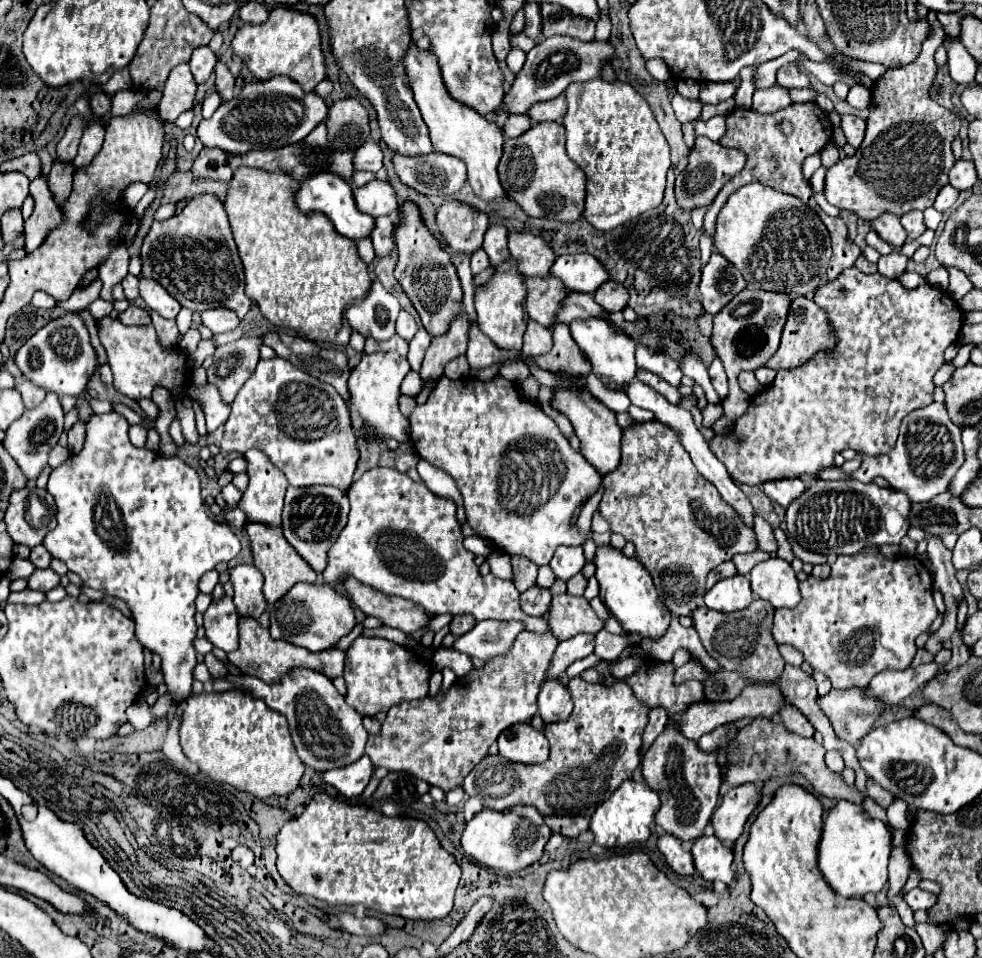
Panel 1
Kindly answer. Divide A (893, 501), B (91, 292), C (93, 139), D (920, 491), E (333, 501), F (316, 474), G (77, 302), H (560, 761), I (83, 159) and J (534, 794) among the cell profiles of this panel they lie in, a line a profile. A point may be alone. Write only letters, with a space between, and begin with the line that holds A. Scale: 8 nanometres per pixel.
A
B G
C I
D
E
F
H J

